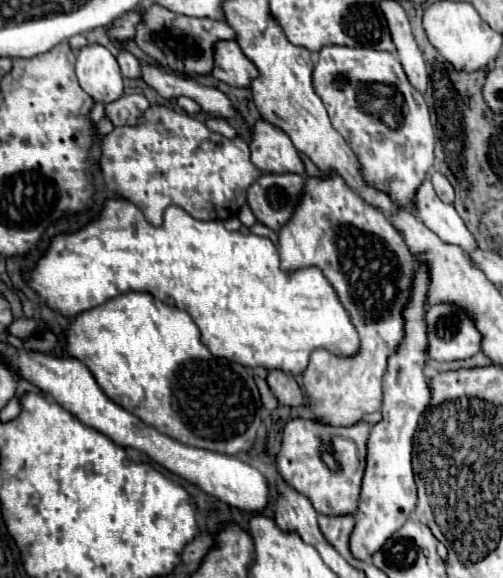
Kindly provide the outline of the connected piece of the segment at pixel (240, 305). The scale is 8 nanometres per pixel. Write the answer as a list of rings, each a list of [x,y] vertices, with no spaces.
[[[107,199],[101,215],[85,227],[53,235],[47,251],[31,271],[23,273],[25,283],[45,299],[47,307],[65,319],[75,319],[81,311],[105,303],[127,291],[147,291],[159,301],[187,311],[201,331],[203,343],[215,357],[231,359],[247,367],[281,369],[299,375],[307,369],[309,355],[323,347],[335,355],[355,355],[359,349],[357,331],[339,303],[333,287],[317,267],[287,273],[279,269],[279,253],[271,239],[227,231],[221,221],[201,221],[181,207],[167,207],[161,227],[153,227],[143,211],[127,199]]]

